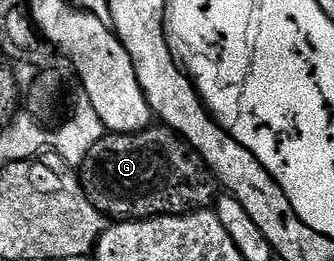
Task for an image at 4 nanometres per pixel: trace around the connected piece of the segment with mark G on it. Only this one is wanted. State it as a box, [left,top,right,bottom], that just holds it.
[79,125,219,221]

